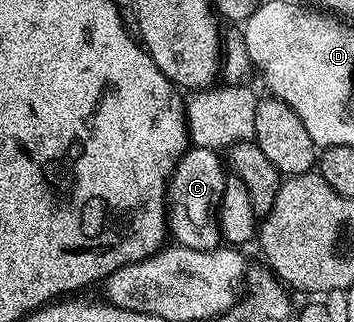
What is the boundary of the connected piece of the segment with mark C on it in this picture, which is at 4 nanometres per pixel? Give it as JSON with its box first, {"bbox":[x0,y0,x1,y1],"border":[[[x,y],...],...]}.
{"bbox":[168,145,227,250],"border":[[[191,145],[183,152],[168,187],[168,234],[177,245],[193,250],[219,249],[222,233],[218,227],[218,205],[227,177],[223,155],[217,149]]]}

